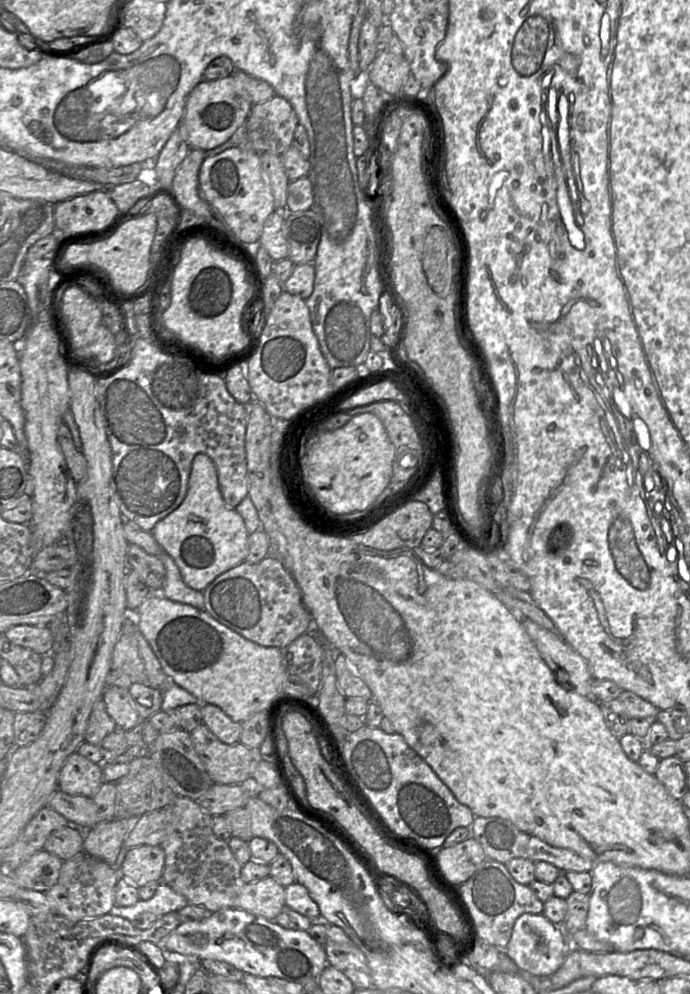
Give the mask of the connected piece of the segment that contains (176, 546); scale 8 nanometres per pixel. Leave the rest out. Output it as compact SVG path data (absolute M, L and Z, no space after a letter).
M197 454L192 462L188 491L182 504L160 520L151 531L155 541L180 570L183 581L203 592L219 575L246 560L248 537L243 518L227 506L219 488L217 469L206 454Z

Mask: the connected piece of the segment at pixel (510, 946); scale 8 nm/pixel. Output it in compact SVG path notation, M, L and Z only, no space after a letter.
M522 914L516 919L504 950L520 970L535 976L548 976L560 968L572 946L561 926L553 924L543 914Z

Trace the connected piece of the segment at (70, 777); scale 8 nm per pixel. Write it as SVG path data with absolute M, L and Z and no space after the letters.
M75 751L59 773L57 788L69 795L92 798L103 781L102 764L93 763Z

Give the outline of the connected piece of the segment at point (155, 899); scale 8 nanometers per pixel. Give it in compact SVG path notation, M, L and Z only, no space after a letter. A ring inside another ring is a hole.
M164 882L157 883L154 896L149 900L139 900L131 906L115 905L109 914L118 915L130 921L136 920L142 913L151 912L158 917L171 912L178 912L187 906L187 899L175 892Z

